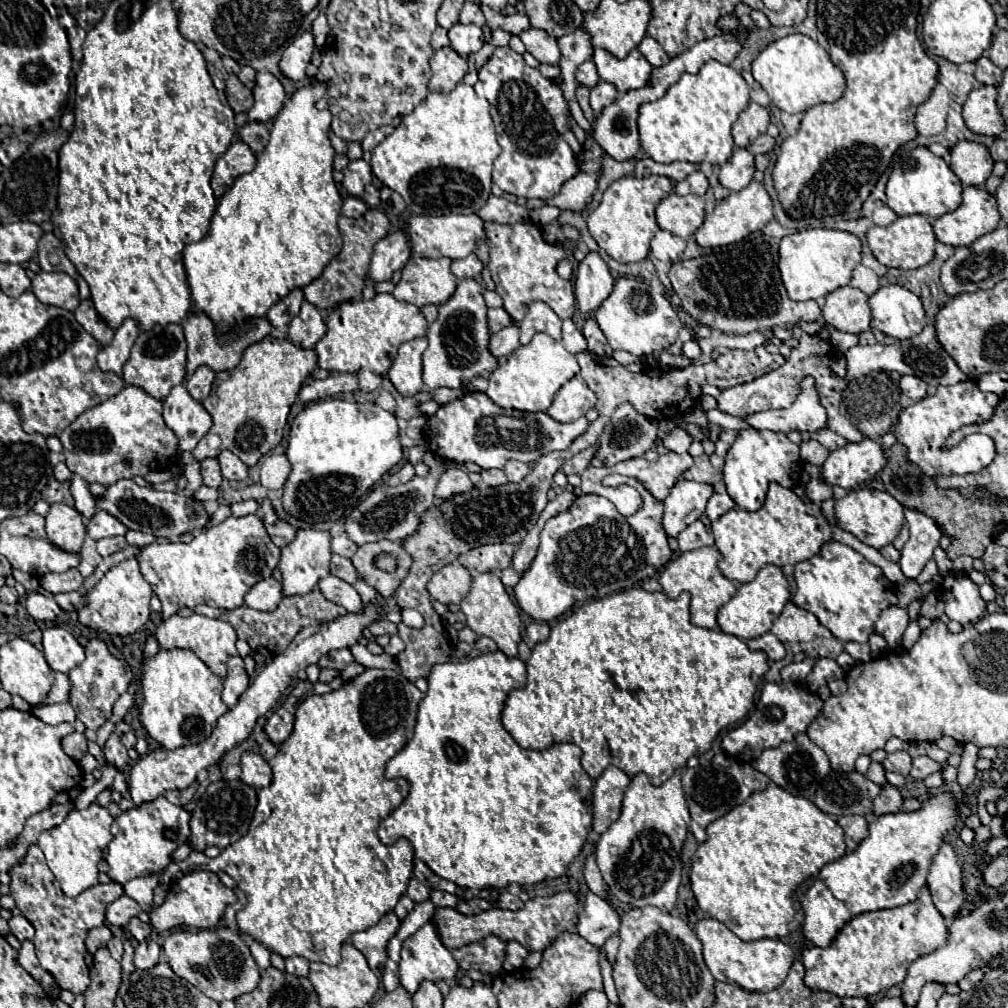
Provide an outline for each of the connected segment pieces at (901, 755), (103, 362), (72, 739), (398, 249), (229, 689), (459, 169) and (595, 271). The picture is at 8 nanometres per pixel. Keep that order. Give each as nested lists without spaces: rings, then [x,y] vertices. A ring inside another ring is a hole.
[[[895,751],[891,755],[887,755],[887,759],[883,761],[883,767],[887,771],[897,771],[901,775],[909,775],[909,769],[911,769],[911,757],[907,751]]]
[[[125,319],[123,325],[119,329],[115,329],[113,341],[99,351],[99,355],[97,355],[99,367],[103,371],[115,371],[117,375],[121,375],[121,369],[129,359],[131,347],[133,347],[139,331],[141,329],[135,319]]]
[[[77,731],[65,735],[65,737],[63,737],[63,751],[65,751],[71,759],[79,761],[79,759],[87,753],[87,739],[85,739],[85,735],[83,735],[83,733],[77,733]]]
[[[403,229],[387,235],[375,245],[373,259],[369,265],[369,279],[379,283],[379,281],[389,281],[391,275],[411,259],[411,241],[407,239],[407,233]]]
[[[237,655],[237,657],[231,657],[229,663],[227,663],[227,677],[223,681],[223,693],[221,693],[221,699],[227,707],[233,707],[241,693],[247,689],[249,685],[249,677],[245,673],[245,667],[243,667],[243,659]]]
[[[459,83],[449,93],[429,93],[415,111],[397,125],[397,129],[371,151],[371,169],[383,185],[397,191],[407,207],[417,215],[449,215],[477,213],[491,195],[493,161],[501,153],[495,127],[489,115],[489,103],[477,97],[475,89]]]
[[[589,251],[575,269],[575,299],[583,313],[595,311],[613,291],[613,275],[597,251]]]

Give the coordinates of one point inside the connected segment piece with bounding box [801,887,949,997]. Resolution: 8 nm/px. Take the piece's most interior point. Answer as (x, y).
(871, 953)

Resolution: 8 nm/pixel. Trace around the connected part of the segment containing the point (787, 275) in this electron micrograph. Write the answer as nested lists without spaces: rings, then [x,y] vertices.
[[[805,229],[785,235],[779,243],[779,271],[793,301],[821,299],[851,281],[851,271],[861,263],[861,241],[839,229]]]

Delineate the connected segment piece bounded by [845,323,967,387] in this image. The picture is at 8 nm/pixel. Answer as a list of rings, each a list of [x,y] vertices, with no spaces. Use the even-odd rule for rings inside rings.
[[[933,323],[925,325],[925,329],[913,339],[895,341],[893,345],[879,345],[879,343],[855,345],[845,353],[845,357],[847,357],[847,379],[857,379],[861,375],[867,375],[869,371],[895,371],[899,375],[917,375],[929,387],[955,385],[959,381],[967,379],[967,375],[963,371],[959,371],[959,367],[951,359],[951,355],[947,355],[947,351],[943,351],[943,347],[939,347],[939,341],[935,339]]]

